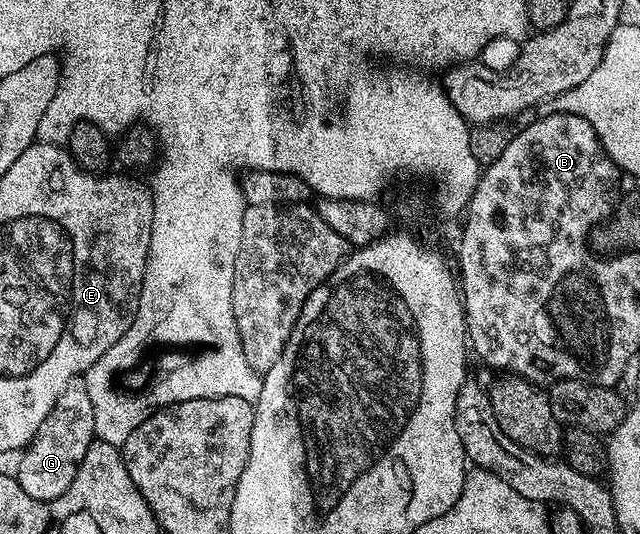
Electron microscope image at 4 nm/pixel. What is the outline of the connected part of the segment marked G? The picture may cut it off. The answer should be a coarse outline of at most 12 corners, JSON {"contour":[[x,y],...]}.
{"contour":[[77,375],[17,457],[33,500],[60,498],[95,439]]}

